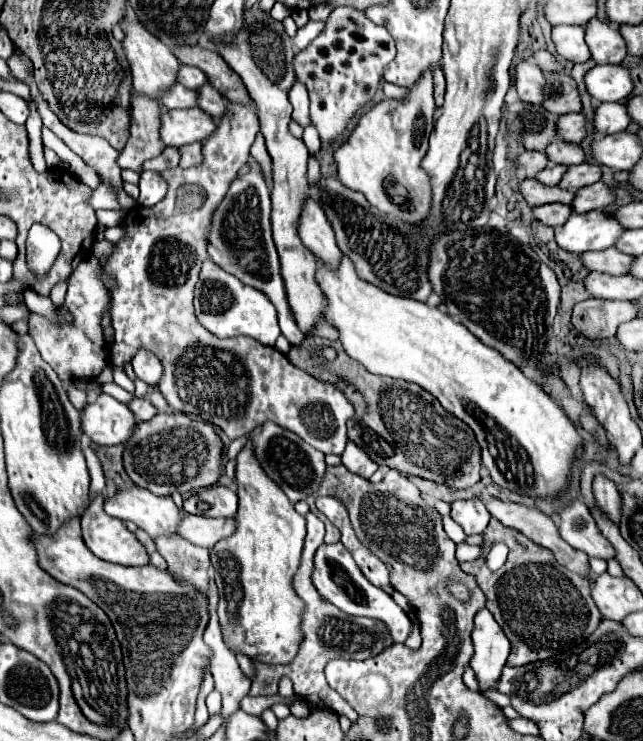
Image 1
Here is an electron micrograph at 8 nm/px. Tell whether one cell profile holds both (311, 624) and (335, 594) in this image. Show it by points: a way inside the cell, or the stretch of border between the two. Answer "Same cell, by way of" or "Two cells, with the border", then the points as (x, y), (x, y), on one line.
Two cells, with the border (313, 562), (311, 579), (317, 593), (324, 600), (334, 604), (334, 606), (343, 610), (346, 614), (351, 614), (355, 617), (368, 617)

